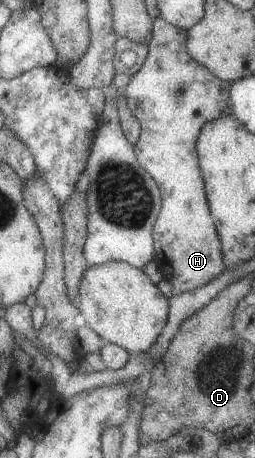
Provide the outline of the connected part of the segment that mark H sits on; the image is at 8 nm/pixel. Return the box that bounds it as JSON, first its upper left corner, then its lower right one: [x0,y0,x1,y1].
[122,16,229,294]

